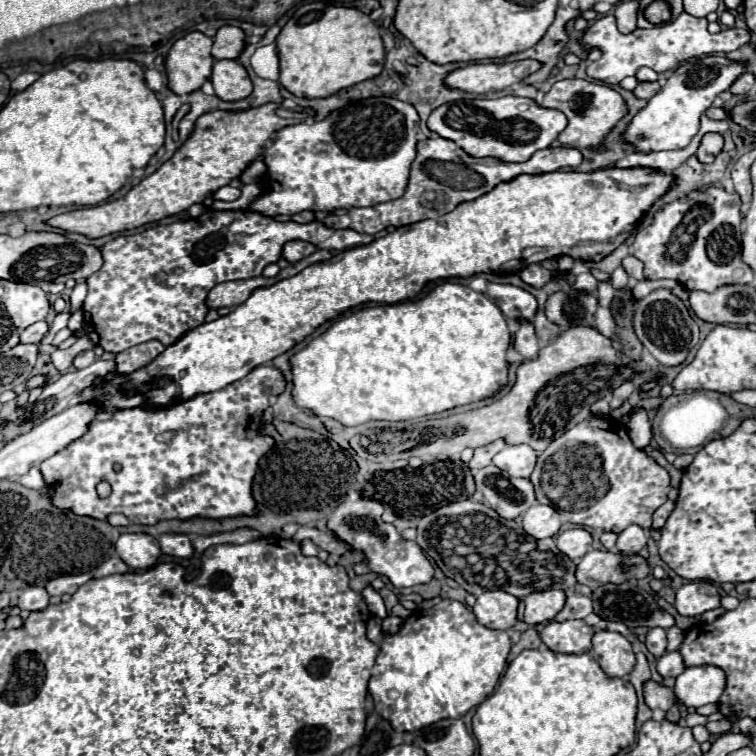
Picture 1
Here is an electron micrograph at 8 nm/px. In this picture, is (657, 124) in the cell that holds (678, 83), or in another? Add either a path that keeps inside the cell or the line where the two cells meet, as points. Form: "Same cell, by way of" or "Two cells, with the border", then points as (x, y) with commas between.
Same cell, by way of (662, 104)

